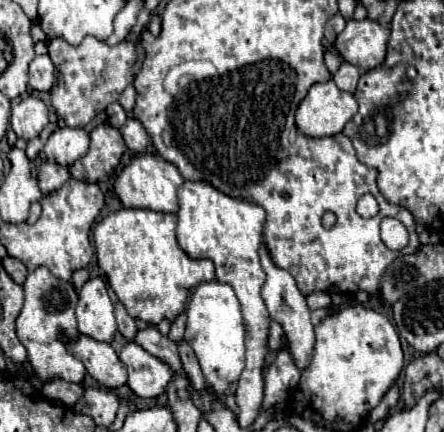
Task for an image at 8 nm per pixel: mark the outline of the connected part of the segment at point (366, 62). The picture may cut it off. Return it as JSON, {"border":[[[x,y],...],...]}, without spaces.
{"border":[[[347,20],[347,26],[335,38],[337,52],[345,62],[359,66],[363,72],[385,60],[389,30],[373,20]]]}

